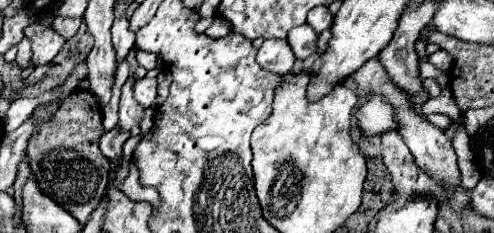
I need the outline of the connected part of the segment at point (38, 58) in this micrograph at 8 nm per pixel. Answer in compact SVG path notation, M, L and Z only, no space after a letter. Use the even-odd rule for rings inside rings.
M31 24L25 28L25 36L31 40L31 61L35 66L49 64L65 44L63 36L59 36L49 24Z

